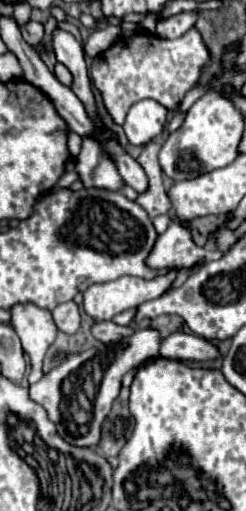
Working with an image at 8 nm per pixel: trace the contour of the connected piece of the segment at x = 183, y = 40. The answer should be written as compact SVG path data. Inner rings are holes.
M190 29L178 39L160 39L158 35L136 31L130 37L120 37L114 45L94 57L90 75L96 91L102 95L102 103L110 117L122 125L128 109L140 99L154 99L168 111L178 111L184 95L194 89L202 77L202 69L210 63L210 51L206 49L198 29Z

